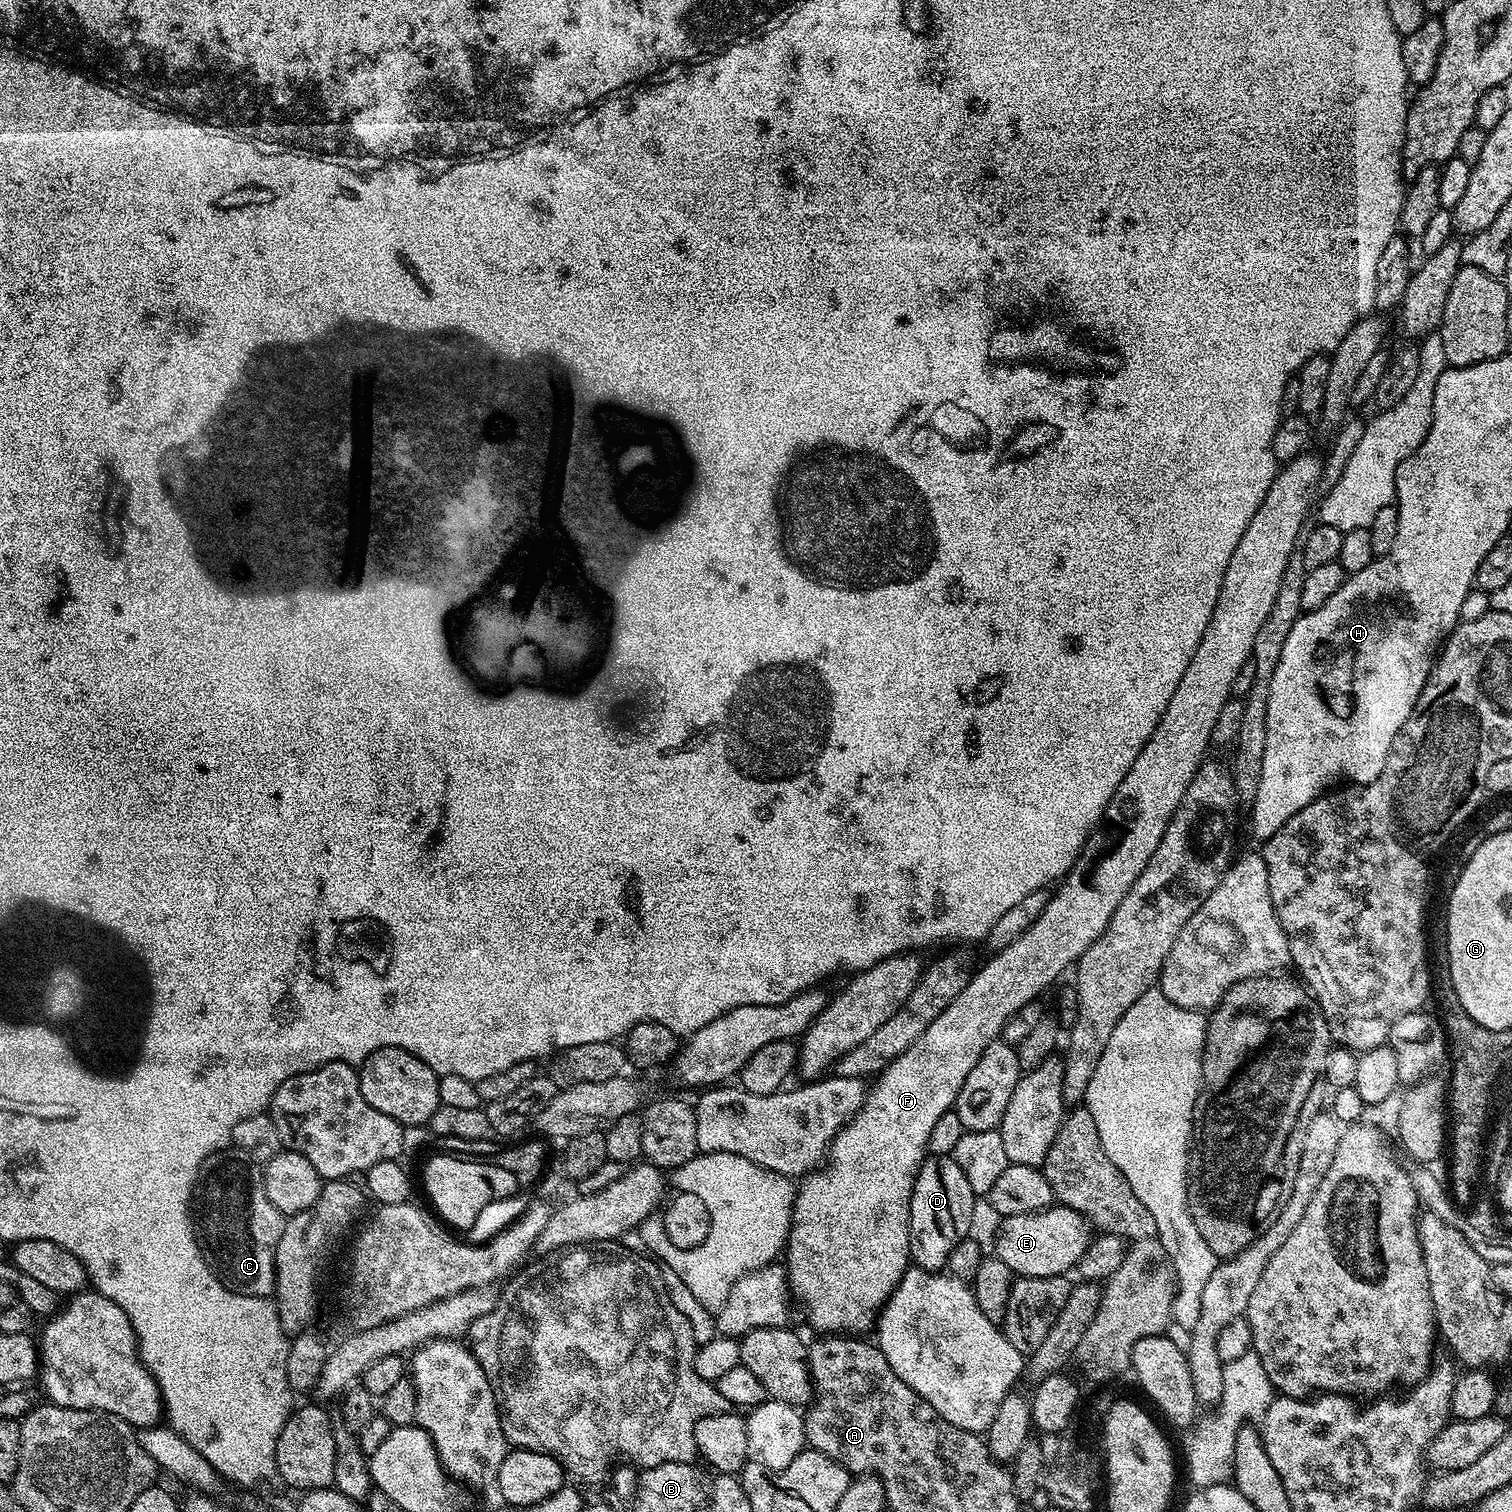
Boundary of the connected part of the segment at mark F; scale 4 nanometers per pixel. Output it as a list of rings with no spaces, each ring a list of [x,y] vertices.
[[[1306,450],[1298,458],[1287,461],[1277,471],[1270,490],[1266,490],[1266,498],[1262,498],[1262,506],[1258,506],[1258,514],[1254,514],[1254,518],[1250,518],[1250,526],[1246,526],[1246,534],[1242,534],[1242,539],[1238,542],[1238,546],[1234,546],[1234,554],[1230,554],[1230,566],[1226,566],[1226,574],[1222,578],[1222,590],[1218,594],[1218,602],[1214,606],[1214,614],[1210,614],[1210,622],[1206,626],[1206,634],[1202,634],[1202,642],[1198,642],[1198,650],[1194,650],[1194,658],[1190,658],[1190,666],[1186,666],[1186,674],[1182,674],[1182,679],[1178,681],[1178,687],[1176,687],[1174,694],[1170,698],[1170,706],[1166,706],[1166,714],[1162,714],[1154,734],[1148,739],[1146,746],[1142,746],[1142,754],[1138,754],[1138,758],[1134,758],[1134,766],[1130,766],[1126,778],[1122,778],[1118,790],[1114,790],[1114,794],[1106,806],[1096,831],[1088,837],[1083,850],[1080,851],[1080,856],[1072,863],[1072,869],[1069,870],[1067,876],[1063,877],[1055,885],[1055,888],[1057,887],[1056,893],[1053,891],[1049,895],[1046,906],[1042,910],[1042,914],[1038,914],[1034,926],[1030,926],[1030,930],[1023,932],[1017,940],[1010,942],[1010,946],[1006,946],[1001,952],[992,952],[989,955],[989,960],[973,976],[971,973],[967,977],[962,994],[958,994],[958,998],[954,998],[954,1002],[950,1002],[950,1006],[946,1006],[946,1010],[942,1010],[942,1014],[938,1014],[938,1018],[934,1018],[934,1022],[930,1022],[930,1026],[926,1026],[926,1030],[922,1030],[922,1038],[918,1038],[918,1042],[914,1042],[914,1046],[907,1048],[902,1055],[894,1058],[884,1067],[884,1071],[875,1077],[874,1083],[876,1085],[873,1088],[871,1085],[867,1089],[864,1105],[860,1107],[858,1114],[854,1114],[852,1121],[832,1140],[832,1146],[828,1149],[823,1165],[817,1168],[815,1172],[808,1173],[807,1176],[799,1181],[796,1189],[796,1201],[792,1204],[792,1225],[788,1231],[788,1242],[785,1244],[782,1253],[782,1263],[788,1274],[788,1286],[791,1295],[795,1299],[797,1296],[804,1303],[804,1308],[808,1311],[808,1320],[817,1328],[817,1333],[864,1334],[860,1332],[866,1331],[867,1328],[869,1331],[875,1325],[880,1309],[892,1297],[892,1292],[910,1267],[910,1226],[908,1225],[910,1222],[910,1202],[912,1201],[916,1175],[920,1167],[924,1165],[926,1153],[928,1152],[930,1129],[937,1124],[938,1118],[942,1118],[942,1114],[953,1111],[958,1098],[958,1090],[962,1090],[962,1082],[966,1082],[966,1074],[970,1074],[970,1070],[974,1070],[974,1065],[978,1063],[978,1058],[982,1058],[982,1050],[986,1050],[988,1043],[997,1039],[1003,1033],[1006,1026],[1006,1018],[1010,1018],[1010,1014],[1014,1014],[1014,1010],[1022,1010],[1022,1006],[1039,1001],[1041,999],[1039,996],[1067,968],[1069,971],[1082,954],[1086,954],[1086,950],[1090,945],[1104,933],[1110,918],[1114,918],[1114,910],[1118,910],[1118,902],[1122,902],[1122,898],[1126,898],[1126,894],[1130,890],[1130,886],[1134,886],[1138,874],[1142,874],[1142,870],[1146,870],[1146,862],[1150,862],[1150,858],[1154,858],[1154,850],[1158,850],[1158,842],[1162,842],[1162,834],[1166,834],[1166,826],[1172,821],[1172,815],[1178,810],[1178,806],[1182,802],[1190,782],[1196,777],[1197,770],[1201,764],[1205,763],[1206,756],[1204,756],[1204,751],[1210,748],[1212,744],[1214,722],[1218,722],[1218,714],[1222,714],[1222,706],[1226,706],[1226,702],[1233,699],[1232,687],[1234,686],[1234,678],[1238,678],[1238,670],[1242,670],[1243,664],[1252,659],[1254,638],[1258,634],[1258,629],[1262,626],[1262,622],[1266,622],[1266,618],[1270,615],[1270,610],[1274,610],[1274,598],[1278,598],[1278,586],[1282,586],[1282,578],[1286,574],[1288,563],[1294,559],[1294,553],[1301,543],[1302,533],[1306,528],[1304,519],[1307,518],[1308,511],[1311,508],[1313,511],[1314,500],[1312,504],[1312,495],[1315,494],[1316,488],[1319,489],[1321,487],[1320,479],[1323,473],[1323,459],[1319,455],[1316,457],[1312,450]]]

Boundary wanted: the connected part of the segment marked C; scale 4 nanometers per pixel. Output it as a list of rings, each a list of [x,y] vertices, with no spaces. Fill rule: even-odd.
[[[232,1150],[208,1156],[198,1170],[196,1184],[192,1188],[190,1215],[194,1221],[196,1240],[205,1260],[211,1263],[216,1277],[231,1292],[243,1296],[273,1295],[276,1287],[276,1247],[278,1238],[282,1238],[286,1216],[276,1209],[270,1198],[266,1198],[263,1171],[253,1161]]]

